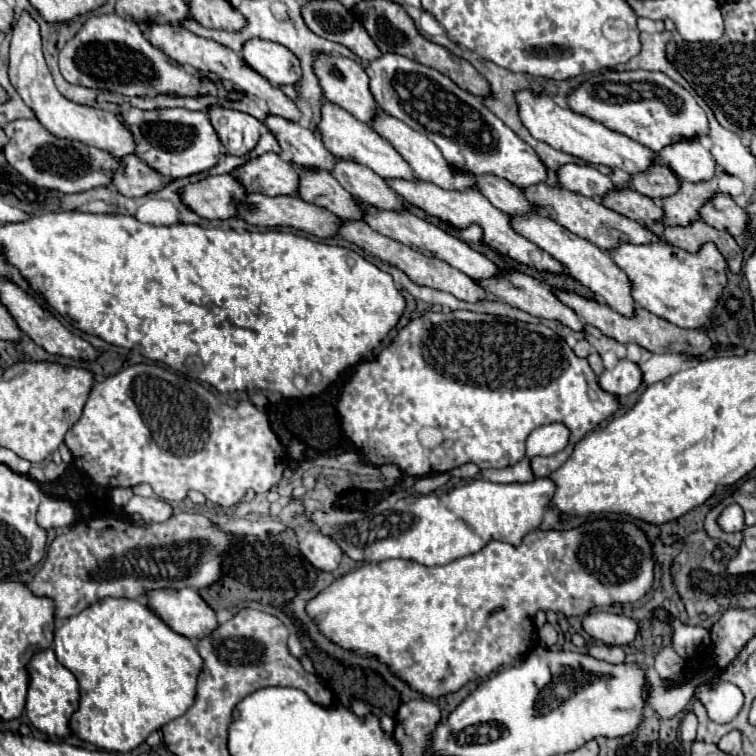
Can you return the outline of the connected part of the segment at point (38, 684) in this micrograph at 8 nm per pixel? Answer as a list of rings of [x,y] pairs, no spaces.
[[[45,649],[35,653],[29,663],[27,663],[27,673],[29,673],[29,689],[27,689],[27,717],[37,727],[41,733],[47,735],[57,735],[65,737],[69,735],[69,717],[79,705],[79,687],[77,679],[69,669],[65,669],[53,649]]]

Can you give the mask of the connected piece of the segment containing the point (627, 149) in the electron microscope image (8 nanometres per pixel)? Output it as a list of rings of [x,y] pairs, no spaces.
[[[519,91],[515,97],[519,103],[519,115],[523,125],[531,131],[535,139],[545,141],[557,151],[569,153],[589,165],[607,165],[611,169],[617,167],[629,175],[643,173],[653,163],[659,163],[659,157],[653,155],[645,145],[639,145],[639,141],[631,141],[631,137],[623,137],[623,133],[615,133],[605,125],[591,121],[589,117],[583,117],[571,109],[561,109],[553,103],[551,97],[541,97],[533,91]]]

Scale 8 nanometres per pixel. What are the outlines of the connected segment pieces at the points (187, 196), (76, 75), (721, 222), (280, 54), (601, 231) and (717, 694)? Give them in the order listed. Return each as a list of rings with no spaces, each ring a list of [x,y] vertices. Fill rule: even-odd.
[[[215,175],[181,189],[185,205],[205,219],[233,219],[247,191],[233,175]]]
[[[117,15],[91,17],[83,29],[59,53],[59,69],[65,81],[89,89],[105,89],[127,97],[201,97],[211,95],[217,99],[239,101],[241,93],[221,81],[219,77],[203,71],[189,73],[183,65],[167,57],[161,49],[153,47],[141,33],[135,21],[125,21]]]
[[[717,195],[711,199],[703,209],[701,209],[703,221],[719,231],[727,231],[733,237],[743,235],[751,223],[749,215],[745,209],[741,209],[731,197],[727,195]]]
[[[251,39],[243,47],[243,59],[273,85],[299,85],[301,81],[301,63],[295,53],[283,49],[283,45]]]
[[[545,183],[539,185],[531,185],[527,189],[523,189],[527,199],[531,203],[535,203],[537,207],[543,207],[553,221],[557,221],[559,225],[563,225],[565,229],[569,229],[571,233],[595,243],[599,249],[615,249],[615,245],[619,245],[619,241],[631,241],[631,245],[651,245],[651,241],[659,241],[657,235],[653,231],[649,231],[645,225],[631,221],[611,209],[607,209],[603,203],[571,193],[567,189],[557,189],[557,187],[547,187]]]
[[[717,677],[711,683],[701,685],[695,691],[695,697],[701,699],[709,717],[715,723],[729,723],[743,707],[743,693],[735,683],[723,683]],[[715,681],[717,681],[717,687],[713,689],[711,683]]]

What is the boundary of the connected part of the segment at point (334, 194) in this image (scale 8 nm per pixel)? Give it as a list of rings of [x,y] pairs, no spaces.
[[[301,167],[301,183],[299,183],[299,197],[307,203],[319,205],[329,209],[331,213],[339,215],[345,221],[361,221],[363,209],[359,199],[347,193],[335,177],[327,171],[313,171]]]

